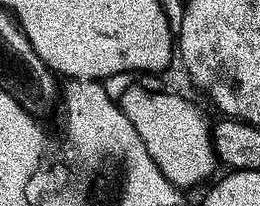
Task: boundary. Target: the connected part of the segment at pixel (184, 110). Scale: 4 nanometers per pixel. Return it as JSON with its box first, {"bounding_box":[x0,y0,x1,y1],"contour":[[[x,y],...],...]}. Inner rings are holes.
{"bounding_box":[119,86,218,190],"contour":[[[133,86],[126,90],[119,106],[126,118],[134,122],[138,138],[146,142],[146,150],[150,150],[150,158],[158,162],[162,174],[166,174],[177,188],[189,190],[211,174],[212,167],[217,167],[218,157],[206,128],[204,132],[203,114],[190,101],[172,95],[171,91],[152,93],[141,86]]]}

